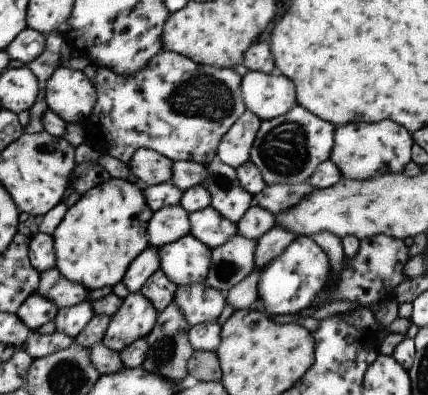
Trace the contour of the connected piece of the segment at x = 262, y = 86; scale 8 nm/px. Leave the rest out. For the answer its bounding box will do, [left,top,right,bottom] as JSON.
[239,71,297,121]

